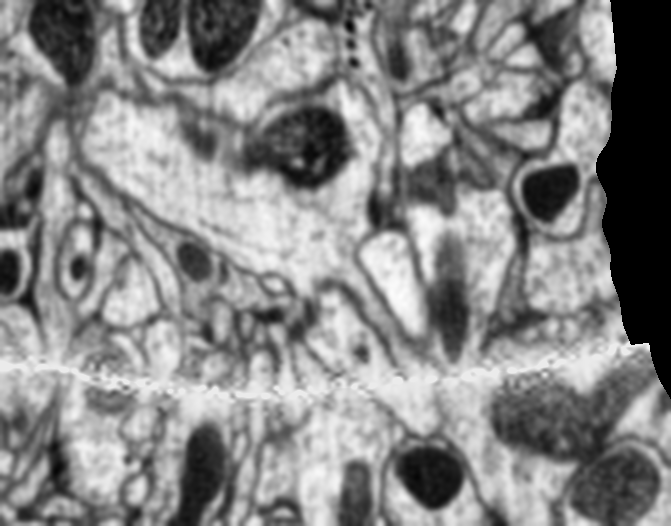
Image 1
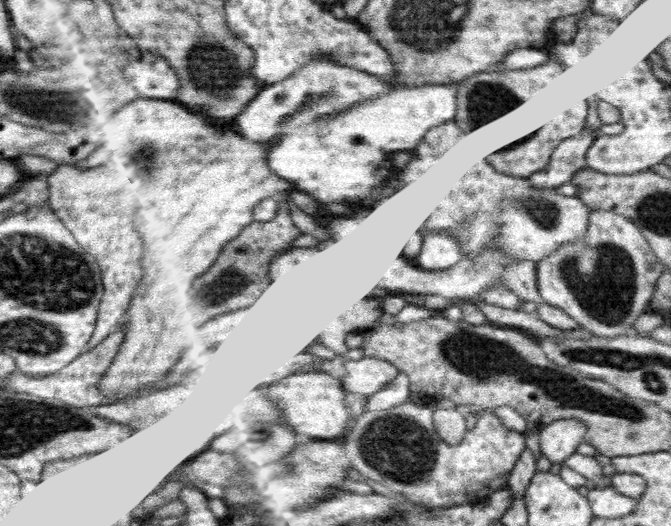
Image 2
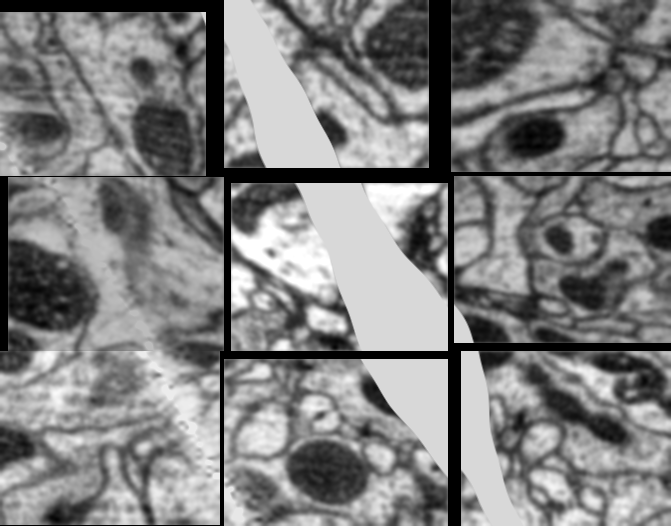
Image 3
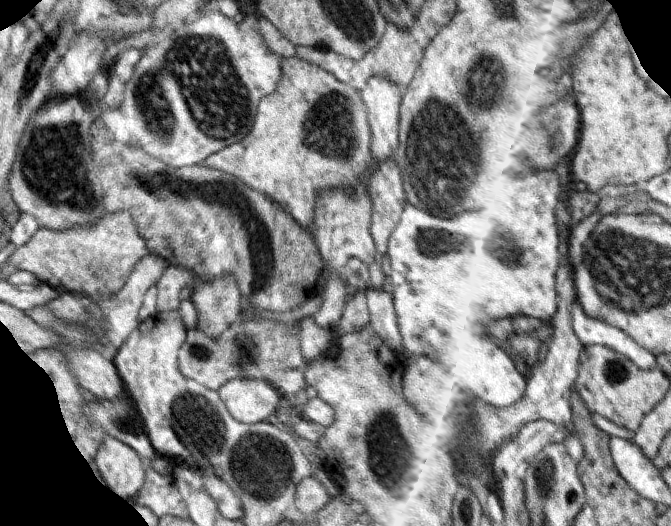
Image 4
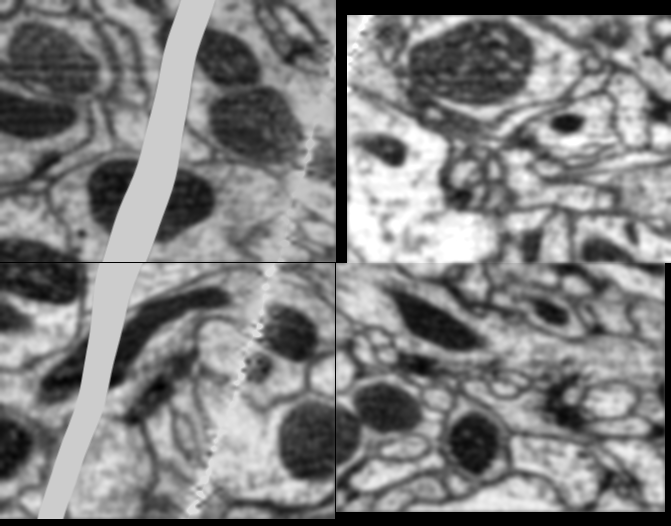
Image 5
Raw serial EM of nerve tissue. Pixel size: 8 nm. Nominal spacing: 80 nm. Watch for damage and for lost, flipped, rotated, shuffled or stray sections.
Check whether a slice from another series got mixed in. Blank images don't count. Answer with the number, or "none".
none

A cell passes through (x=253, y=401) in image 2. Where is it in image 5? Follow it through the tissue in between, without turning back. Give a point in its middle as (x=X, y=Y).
(x=219, y=345)

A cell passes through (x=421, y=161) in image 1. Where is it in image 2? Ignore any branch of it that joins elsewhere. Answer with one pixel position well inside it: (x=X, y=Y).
(x=154, y=78)

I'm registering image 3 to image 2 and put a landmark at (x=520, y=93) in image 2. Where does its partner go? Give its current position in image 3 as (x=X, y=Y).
(x=564, y=129)

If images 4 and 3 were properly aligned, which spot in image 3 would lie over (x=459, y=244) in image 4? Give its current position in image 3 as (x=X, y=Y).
(x=255, y=205)

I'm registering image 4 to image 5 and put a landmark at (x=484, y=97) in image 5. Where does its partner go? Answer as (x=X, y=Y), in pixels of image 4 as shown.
(x=608, y=303)

